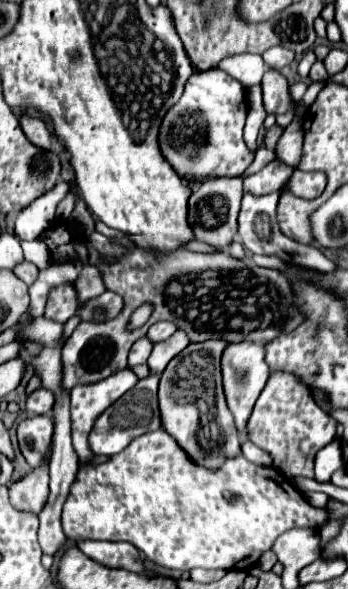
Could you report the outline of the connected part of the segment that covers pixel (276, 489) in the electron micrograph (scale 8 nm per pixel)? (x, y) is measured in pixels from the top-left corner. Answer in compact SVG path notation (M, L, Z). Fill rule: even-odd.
M121 370L109 378L105 378L103 382L99 384L91 384L91 386L77 386L73 388L71 392L71 438L73 438L73 448L79 456L79 472L77 472L77 478L75 482L71 484L71 494L67 496L67 502L65 502L62 511L62 528L65 535L75 542L81 542L81 540L127 540L127 542L133 542L133 546L137 546L141 552L145 552L145 556L163 566L163 568L171 568L171 570L193 570L193 568L215 568L215 552L249 552L249 544L255 544L255 550L269 550L271 544L275 542L277 536L281 536L283 532L287 530L293 530L293 528L321 528L325 522L329 522L331 514L327 508L315 508L311 506L307 500L303 500L303 494L285 478L281 476L279 472L275 472L275 468L265 468L265 466L257 466L253 462L249 462L245 456L235 456L235 458L229 458L225 460L225 464L221 464L221 468L215 468L215 470L209 470L205 466L199 466L199 464L193 464L193 460L189 460L189 454L183 452L183 448L179 448L179 444L173 440L173 436L169 436L165 430L157 430L157 432L151 432L147 436L141 436L137 440L133 440L133 444L129 444L121 454L113 456L109 462L105 464L93 464L91 462L91 456L95 456L89 448L89 432L91 432L91 426L95 424L97 416L109 408L117 398L121 398L127 390L131 390L135 384L139 382L139 378L129 370ZM223 492L231 492L233 498L227 500L223 496Z

